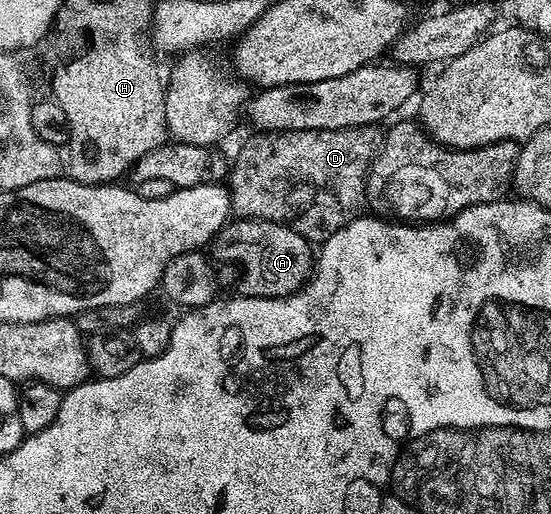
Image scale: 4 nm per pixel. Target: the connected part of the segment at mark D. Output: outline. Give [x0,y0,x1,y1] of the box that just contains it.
[229,126,381,243]

